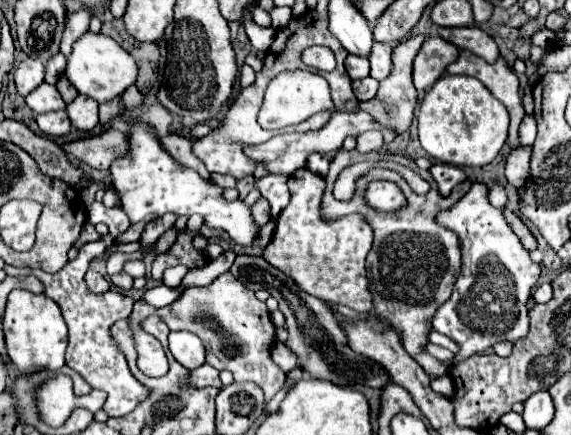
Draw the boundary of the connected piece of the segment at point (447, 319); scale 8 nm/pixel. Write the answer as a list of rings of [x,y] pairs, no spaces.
[[[474,182],[468,194],[454,204],[450,210],[444,210],[438,214],[438,224],[454,230],[460,238],[460,248],[462,248],[462,272],[458,276],[458,282],[454,284],[452,296],[436,310],[432,328],[440,334],[446,334],[458,344],[458,352],[450,362],[444,362],[446,366],[454,366],[472,354],[482,354],[488,348],[492,348],[496,342],[516,342],[524,338],[528,332],[528,308],[526,302],[530,298],[532,288],[536,286],[540,278],[540,266],[530,260],[530,254],[524,250],[520,244],[518,236],[512,232],[512,228],[506,224],[502,210],[494,208],[488,202],[488,186],[482,182]]]

